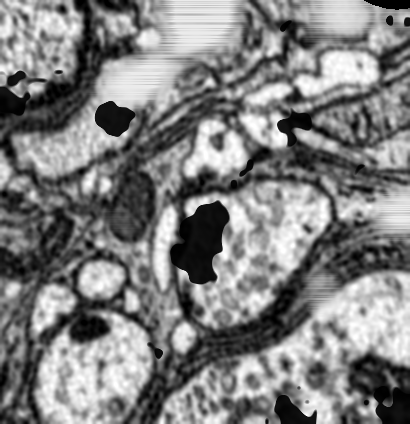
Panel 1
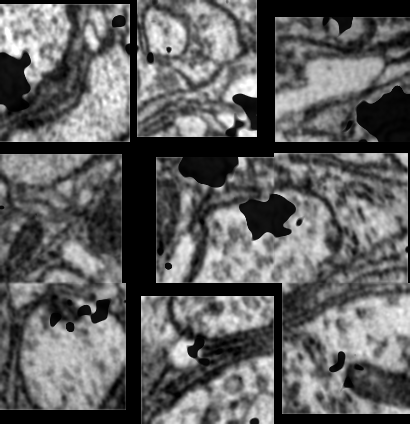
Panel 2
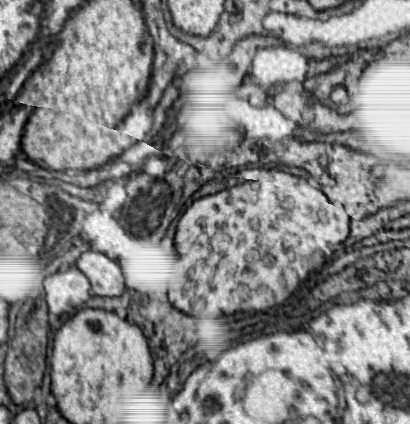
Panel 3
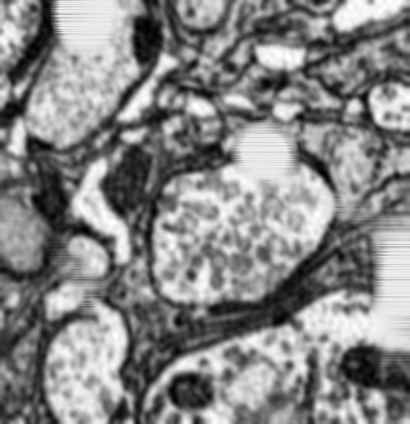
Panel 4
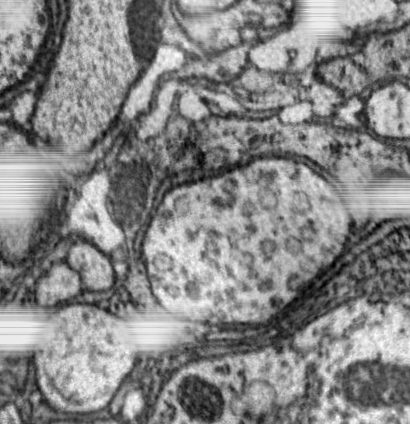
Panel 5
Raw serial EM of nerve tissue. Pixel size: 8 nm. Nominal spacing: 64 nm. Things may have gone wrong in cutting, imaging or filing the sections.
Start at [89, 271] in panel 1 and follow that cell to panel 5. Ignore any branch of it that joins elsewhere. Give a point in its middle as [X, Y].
[96, 267]

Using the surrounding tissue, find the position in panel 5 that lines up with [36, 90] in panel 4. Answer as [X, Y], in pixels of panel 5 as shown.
[44, 96]

